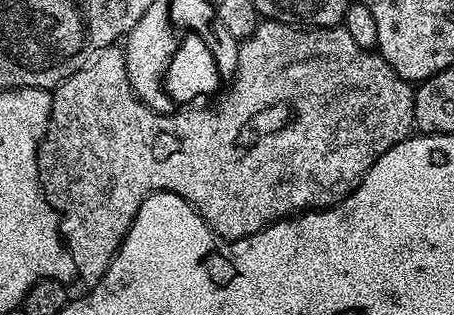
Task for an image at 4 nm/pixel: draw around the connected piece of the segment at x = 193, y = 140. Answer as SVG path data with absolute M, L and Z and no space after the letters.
M261 19L259 26L250 34L250 38L243 40L238 54L238 70L234 79L225 87L205 108L192 106L189 112L173 110L169 113L156 112L147 108L136 96L135 90L128 81L128 71L124 65L124 53L119 47L113 46L98 50L88 63L83 64L74 74L70 74L52 92L52 113L48 119L48 129L36 152L36 165L40 171L40 191L44 193L48 205L60 217L60 235L64 237L64 244L68 247L70 258L74 258L76 275L88 286L97 284L106 274L110 262L120 249L120 243L130 230L138 210L144 199L151 192L173 192L182 197L185 202L196 209L196 213L203 218L205 224L216 233L221 241L231 242L253 236L263 228L269 228L278 220L291 218L305 210L319 210L331 208L339 204L344 197L349 196L358 185L360 179L368 173L369 168L386 150L390 150L398 142L407 140L414 132L414 88L409 81L393 70L383 60L379 51L365 50L350 38L348 31L342 27L313 28L311 26L297 26L292 22L282 20Z

